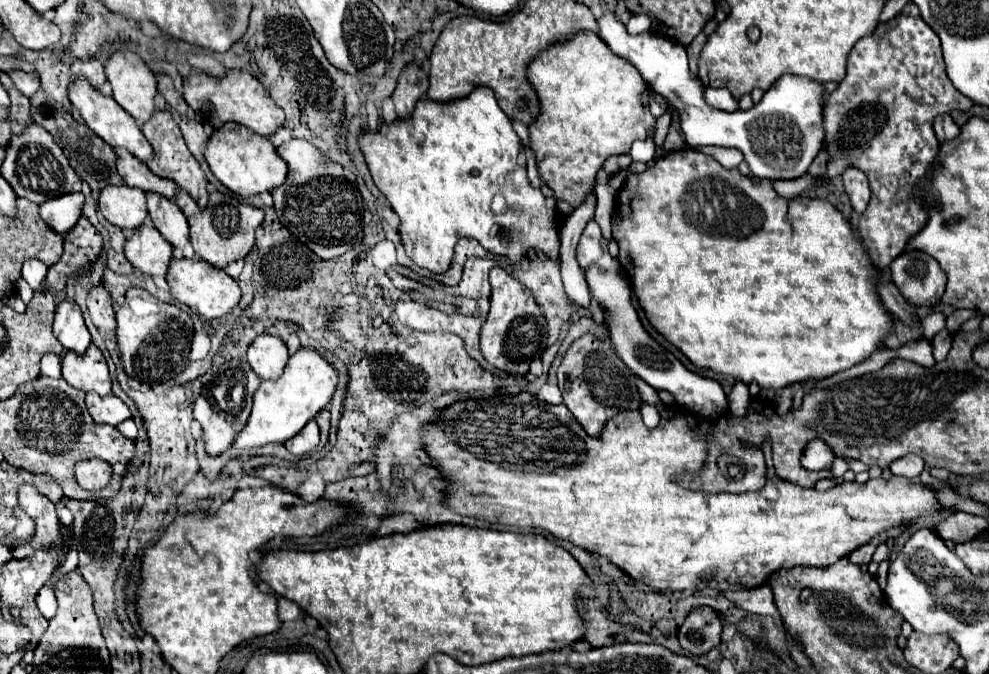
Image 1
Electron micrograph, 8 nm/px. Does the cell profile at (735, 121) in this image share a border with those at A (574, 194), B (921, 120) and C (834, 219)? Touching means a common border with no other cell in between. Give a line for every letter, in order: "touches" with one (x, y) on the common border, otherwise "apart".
A: touches (624, 59)
B: touches (822, 120)
C: touches (762, 178)

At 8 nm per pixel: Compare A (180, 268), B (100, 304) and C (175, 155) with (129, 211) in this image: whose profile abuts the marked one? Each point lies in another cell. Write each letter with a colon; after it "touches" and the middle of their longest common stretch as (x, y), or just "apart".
A: apart
B: apart
C: apart

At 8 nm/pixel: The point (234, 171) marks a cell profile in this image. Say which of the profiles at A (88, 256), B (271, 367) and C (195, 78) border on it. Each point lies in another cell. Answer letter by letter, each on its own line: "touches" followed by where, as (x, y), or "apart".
A: apart
B: apart
C: touches (245, 126)

